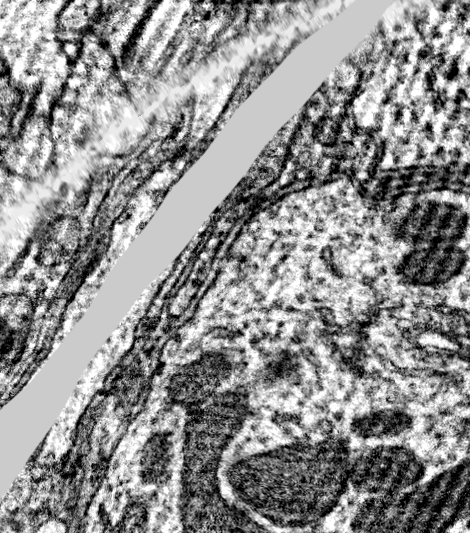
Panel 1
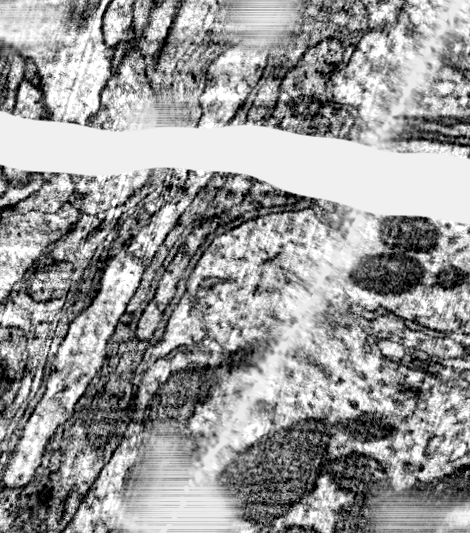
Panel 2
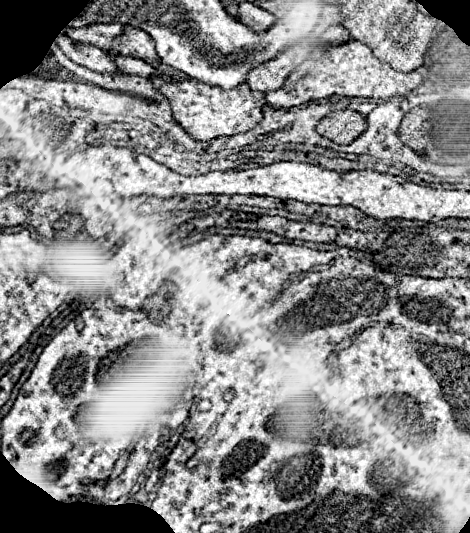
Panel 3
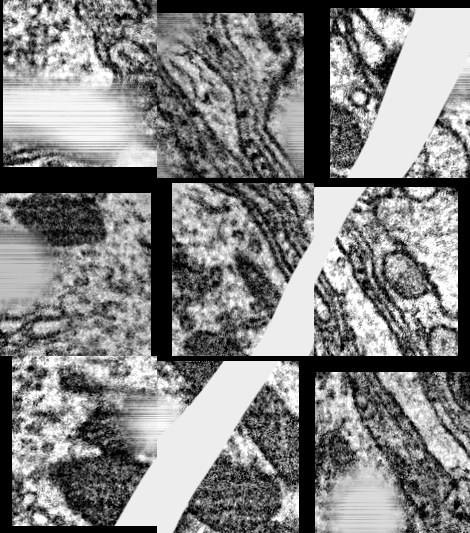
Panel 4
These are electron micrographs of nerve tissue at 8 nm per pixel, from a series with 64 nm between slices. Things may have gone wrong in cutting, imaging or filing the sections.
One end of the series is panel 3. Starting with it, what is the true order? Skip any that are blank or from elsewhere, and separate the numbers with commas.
3, 2, 1, 4

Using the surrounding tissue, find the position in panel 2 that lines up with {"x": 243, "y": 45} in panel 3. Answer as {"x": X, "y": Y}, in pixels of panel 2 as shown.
{"x": 53, "y": 111}

